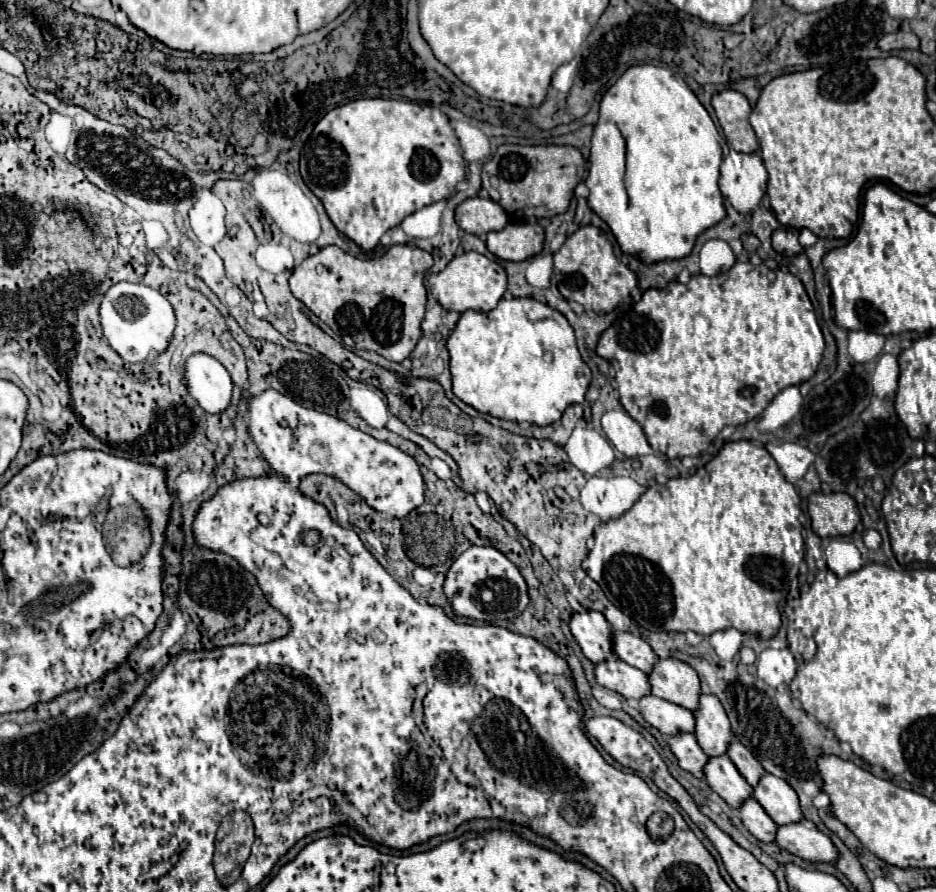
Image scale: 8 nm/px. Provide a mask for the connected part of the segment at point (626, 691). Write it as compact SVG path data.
M612 657L600 665L596 665L596 681L616 693L620 693L624 699L638 699L652 693L648 689L648 675L618 657Z

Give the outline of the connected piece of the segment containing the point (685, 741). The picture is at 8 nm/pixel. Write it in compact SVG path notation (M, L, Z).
M682 733L670 737L668 743L678 759L678 765L694 777L704 779L704 761L708 761L708 755L700 749L700 745L696 745L696 737L692 737L692 733Z

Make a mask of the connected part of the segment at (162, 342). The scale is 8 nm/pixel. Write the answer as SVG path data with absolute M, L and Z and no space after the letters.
M118 283L110 287L100 305L100 321L108 345L128 363L140 363L150 353L164 353L172 341L176 315L170 301L156 289L138 283Z

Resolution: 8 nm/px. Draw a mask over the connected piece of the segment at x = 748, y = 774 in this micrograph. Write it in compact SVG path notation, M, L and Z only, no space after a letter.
M732 741L732 743L730 743L728 757L734 761L734 765L738 767L738 771L742 773L742 777L744 777L750 785L756 785L756 781L760 781L760 777L764 775L762 765L756 761L756 757L754 757L740 741Z

